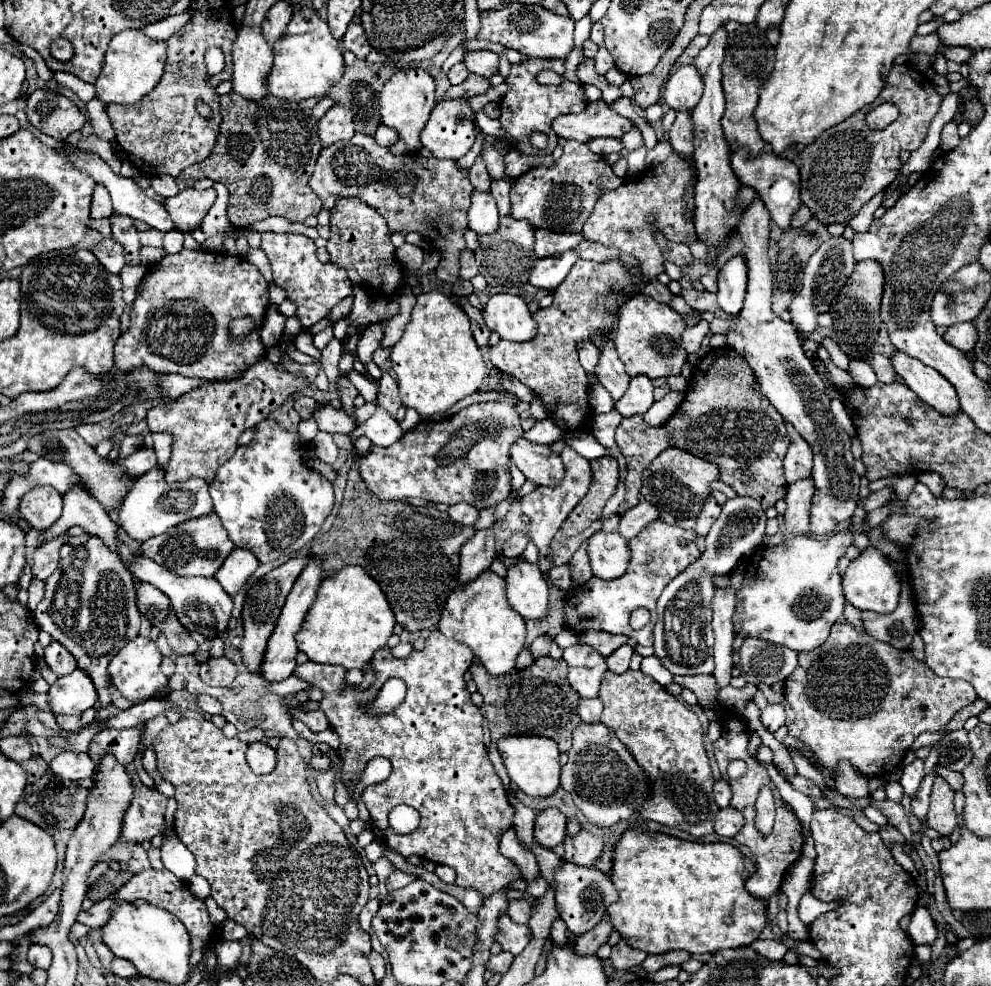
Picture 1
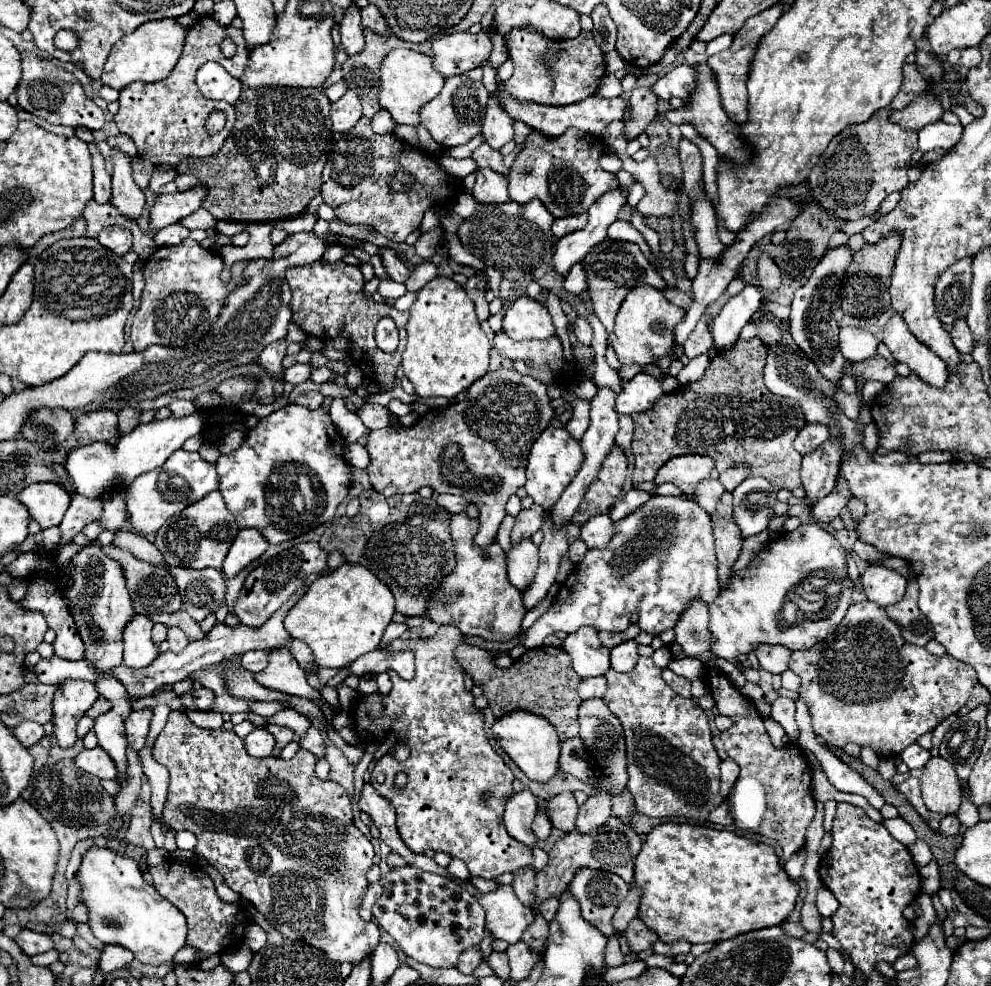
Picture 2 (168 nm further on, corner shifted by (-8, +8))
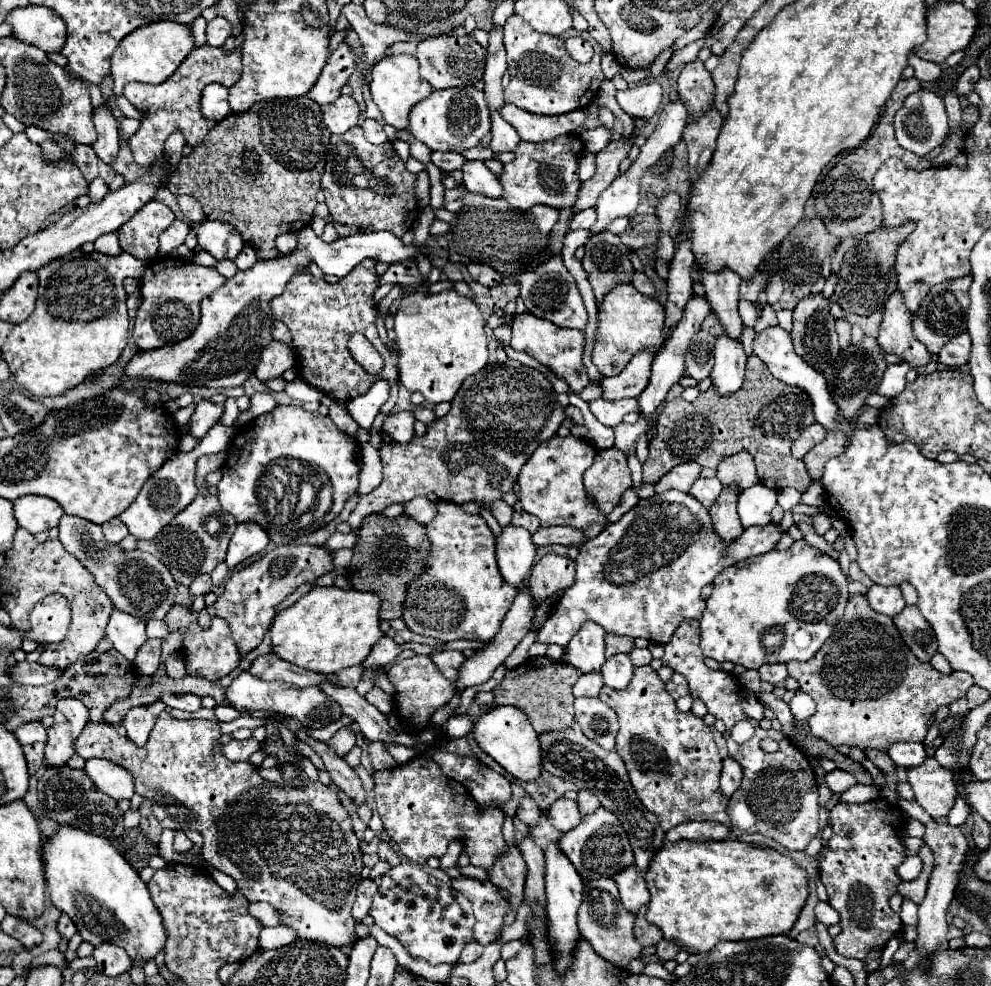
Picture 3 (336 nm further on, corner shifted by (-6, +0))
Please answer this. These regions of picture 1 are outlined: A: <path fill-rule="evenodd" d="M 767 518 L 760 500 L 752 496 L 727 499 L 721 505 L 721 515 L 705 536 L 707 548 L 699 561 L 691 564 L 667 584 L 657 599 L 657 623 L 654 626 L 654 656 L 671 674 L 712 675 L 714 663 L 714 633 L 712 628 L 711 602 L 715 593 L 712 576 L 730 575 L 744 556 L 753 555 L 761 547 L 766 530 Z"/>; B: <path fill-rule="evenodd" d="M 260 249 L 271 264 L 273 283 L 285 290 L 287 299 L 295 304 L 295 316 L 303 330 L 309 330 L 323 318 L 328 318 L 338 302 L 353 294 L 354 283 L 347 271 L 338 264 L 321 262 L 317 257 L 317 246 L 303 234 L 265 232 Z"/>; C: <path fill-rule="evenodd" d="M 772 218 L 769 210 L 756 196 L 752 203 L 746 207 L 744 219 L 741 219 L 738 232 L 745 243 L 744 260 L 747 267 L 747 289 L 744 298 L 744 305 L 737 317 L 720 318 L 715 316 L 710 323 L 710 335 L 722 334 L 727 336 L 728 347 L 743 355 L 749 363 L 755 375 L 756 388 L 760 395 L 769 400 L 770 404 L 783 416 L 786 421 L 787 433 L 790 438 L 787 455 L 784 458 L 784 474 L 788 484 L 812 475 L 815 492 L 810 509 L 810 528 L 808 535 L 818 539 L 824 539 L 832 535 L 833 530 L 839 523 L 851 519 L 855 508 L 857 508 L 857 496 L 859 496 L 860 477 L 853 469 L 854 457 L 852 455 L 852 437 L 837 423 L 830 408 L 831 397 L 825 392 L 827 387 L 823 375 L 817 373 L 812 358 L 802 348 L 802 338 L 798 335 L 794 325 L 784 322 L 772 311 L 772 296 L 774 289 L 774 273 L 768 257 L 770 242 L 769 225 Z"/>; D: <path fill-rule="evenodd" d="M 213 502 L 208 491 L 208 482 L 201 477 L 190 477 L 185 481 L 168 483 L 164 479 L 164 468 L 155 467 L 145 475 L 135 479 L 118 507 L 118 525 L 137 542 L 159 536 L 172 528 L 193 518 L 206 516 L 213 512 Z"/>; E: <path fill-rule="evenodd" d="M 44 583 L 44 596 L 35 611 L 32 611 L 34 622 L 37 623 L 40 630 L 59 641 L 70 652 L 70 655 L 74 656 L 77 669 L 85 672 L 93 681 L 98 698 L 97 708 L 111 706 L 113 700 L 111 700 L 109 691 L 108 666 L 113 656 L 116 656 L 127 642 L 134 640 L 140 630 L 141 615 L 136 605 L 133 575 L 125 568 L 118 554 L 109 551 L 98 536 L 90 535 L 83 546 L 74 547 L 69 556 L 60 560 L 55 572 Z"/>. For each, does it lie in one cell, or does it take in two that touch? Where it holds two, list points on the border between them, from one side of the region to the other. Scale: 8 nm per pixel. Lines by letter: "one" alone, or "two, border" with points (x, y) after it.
A: one
B: one
C: two, border (786, 423), (789, 422), (811, 448), (813, 455), (812, 474)
D: one
E: one

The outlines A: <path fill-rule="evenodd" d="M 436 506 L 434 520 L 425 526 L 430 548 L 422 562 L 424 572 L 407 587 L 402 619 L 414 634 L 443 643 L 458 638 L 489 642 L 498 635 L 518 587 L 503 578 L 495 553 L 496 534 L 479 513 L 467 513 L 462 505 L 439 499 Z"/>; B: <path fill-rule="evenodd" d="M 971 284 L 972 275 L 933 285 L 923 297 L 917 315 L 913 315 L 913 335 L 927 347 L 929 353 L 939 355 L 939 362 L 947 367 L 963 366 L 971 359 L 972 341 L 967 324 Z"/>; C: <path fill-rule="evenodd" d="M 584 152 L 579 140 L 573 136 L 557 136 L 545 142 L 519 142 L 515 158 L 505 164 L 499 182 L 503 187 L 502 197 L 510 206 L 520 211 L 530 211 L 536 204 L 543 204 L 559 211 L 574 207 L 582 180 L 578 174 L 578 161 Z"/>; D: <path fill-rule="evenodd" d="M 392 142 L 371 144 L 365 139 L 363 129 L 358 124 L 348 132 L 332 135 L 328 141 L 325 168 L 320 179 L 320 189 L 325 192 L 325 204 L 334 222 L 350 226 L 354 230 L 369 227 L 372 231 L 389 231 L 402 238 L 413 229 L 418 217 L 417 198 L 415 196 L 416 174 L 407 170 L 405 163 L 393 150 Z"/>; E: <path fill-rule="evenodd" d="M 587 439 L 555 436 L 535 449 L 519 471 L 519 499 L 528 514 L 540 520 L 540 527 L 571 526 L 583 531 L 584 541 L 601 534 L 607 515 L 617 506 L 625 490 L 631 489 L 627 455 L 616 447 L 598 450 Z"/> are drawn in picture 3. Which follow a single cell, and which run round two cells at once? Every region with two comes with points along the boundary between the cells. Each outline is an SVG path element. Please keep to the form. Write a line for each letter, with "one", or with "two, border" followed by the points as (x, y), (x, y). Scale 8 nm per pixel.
A: one
B: two, border (967, 332), (955, 335), (938, 354)
C: one
D: one
E: two, border (598, 450), (584, 471), (582, 480), (594, 504), (606, 515)

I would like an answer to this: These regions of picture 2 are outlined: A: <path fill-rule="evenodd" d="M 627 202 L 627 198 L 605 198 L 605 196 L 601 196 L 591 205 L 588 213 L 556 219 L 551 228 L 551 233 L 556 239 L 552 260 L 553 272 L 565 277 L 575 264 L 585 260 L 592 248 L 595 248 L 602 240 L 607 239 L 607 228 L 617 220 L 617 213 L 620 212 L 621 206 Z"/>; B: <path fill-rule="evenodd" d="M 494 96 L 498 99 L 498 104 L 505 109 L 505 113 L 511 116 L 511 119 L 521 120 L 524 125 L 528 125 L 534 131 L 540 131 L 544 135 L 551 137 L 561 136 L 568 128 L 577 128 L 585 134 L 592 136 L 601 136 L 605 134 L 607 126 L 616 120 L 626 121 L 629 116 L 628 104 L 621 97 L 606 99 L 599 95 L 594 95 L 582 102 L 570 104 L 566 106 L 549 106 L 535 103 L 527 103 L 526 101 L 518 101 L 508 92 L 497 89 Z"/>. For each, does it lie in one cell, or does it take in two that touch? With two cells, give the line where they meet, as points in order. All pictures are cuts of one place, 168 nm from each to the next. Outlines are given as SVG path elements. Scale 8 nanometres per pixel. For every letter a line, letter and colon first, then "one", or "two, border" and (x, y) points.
A: two, border (588, 213), (587, 223), (580, 230), (572, 231), (556, 239)
B: one

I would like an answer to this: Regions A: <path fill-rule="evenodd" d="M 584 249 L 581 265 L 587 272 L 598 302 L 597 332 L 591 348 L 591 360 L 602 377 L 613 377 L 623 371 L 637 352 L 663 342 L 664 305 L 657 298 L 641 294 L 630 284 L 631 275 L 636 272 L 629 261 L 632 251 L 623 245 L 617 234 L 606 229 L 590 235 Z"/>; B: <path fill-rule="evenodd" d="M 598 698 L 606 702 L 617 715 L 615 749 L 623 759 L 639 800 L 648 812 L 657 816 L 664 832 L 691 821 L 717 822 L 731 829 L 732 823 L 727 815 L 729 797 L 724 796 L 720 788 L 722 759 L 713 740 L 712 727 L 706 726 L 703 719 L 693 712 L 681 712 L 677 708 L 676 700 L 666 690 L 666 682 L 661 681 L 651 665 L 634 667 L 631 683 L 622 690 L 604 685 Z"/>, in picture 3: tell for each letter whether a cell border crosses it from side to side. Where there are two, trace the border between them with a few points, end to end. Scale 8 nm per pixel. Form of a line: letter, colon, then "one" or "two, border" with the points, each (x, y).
A: two, border (629, 283), (616, 283), (599, 302)
B: one

